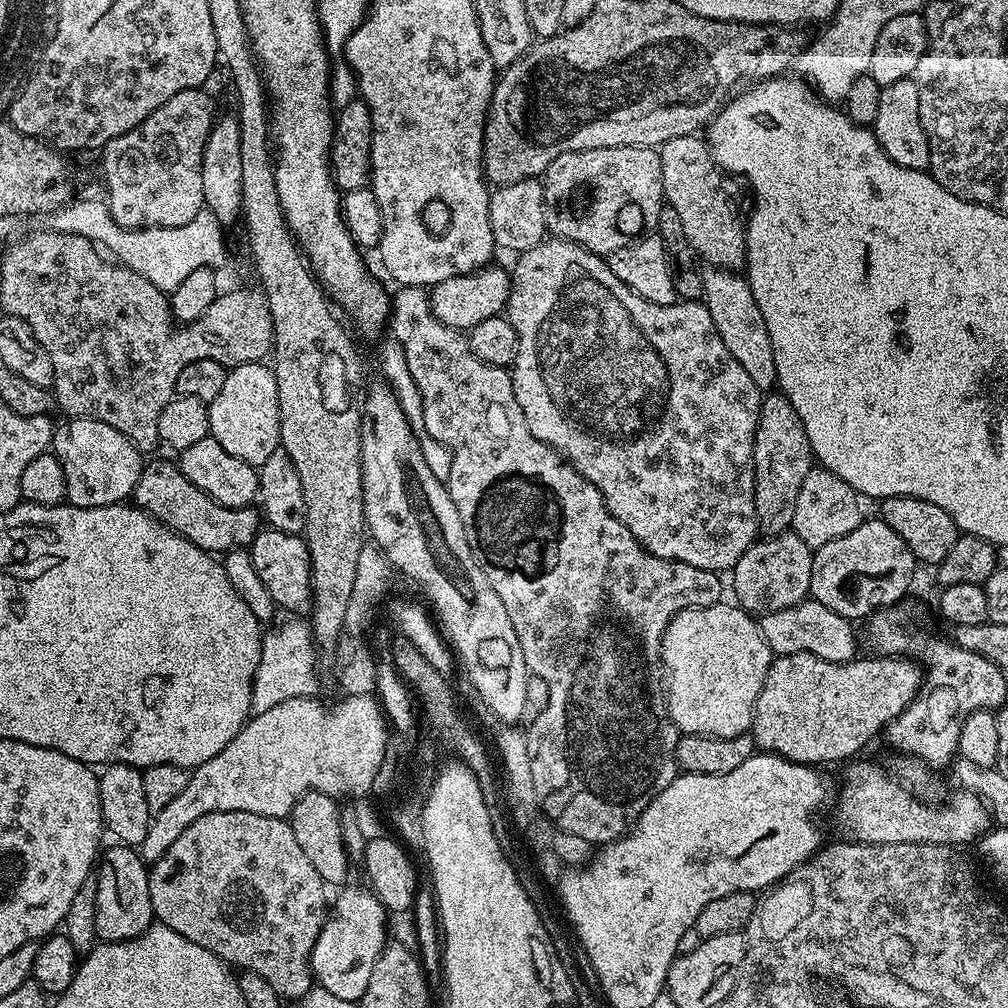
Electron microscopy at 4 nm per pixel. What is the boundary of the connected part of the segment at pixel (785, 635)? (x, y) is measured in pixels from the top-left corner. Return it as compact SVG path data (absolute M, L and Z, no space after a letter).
M809 598L786 610L765 612L759 617L758 623L760 633L766 638L776 656L809 652L835 664L845 664L847 660L857 659L853 621L834 614L834 610L826 610L826 606L822 606L822 602L817 600Z

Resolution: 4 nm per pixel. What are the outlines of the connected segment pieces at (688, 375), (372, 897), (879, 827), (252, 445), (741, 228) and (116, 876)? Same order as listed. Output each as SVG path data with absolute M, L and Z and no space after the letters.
M545 238L538 246L519 253L515 257L515 260L516 269L511 269L510 272L512 289L508 295L506 315L510 326L514 326L514 330L518 334L518 350L516 351L514 362L510 366L510 371L512 373L512 385L514 386L514 398L518 402L518 406L522 406L522 414L526 418L526 426L530 430L530 434L534 434L534 438L538 438L538 442L546 442L550 445L555 452L560 453L569 464L572 464L576 468L578 475L589 480L602 494L604 504L610 510L610 514L614 518L618 518L618 522L622 522L622 526L626 526L626 530L630 530L630 534L634 534L636 541L650 554L654 554L663 560L686 562L686 566L698 566L702 570L710 570L717 574L727 573L738 562L738 558L742 558L742 554L746 554L749 546L756 543L758 539L754 438L756 437L756 427L758 426L758 418L760 417L762 390L758 386L754 386L754 382L746 375L746 370L742 370L742 366L738 366L738 358L734 358L734 354L730 354L730 350L726 350L726 342L722 342L722 334L718 334L718 326L714 326L714 318L710 318L710 310L708 309L707 303L701 302L700 300L682 299L677 299L675 304L650 302L646 298L639 296L634 290L630 290L630 286L626 286L626 282L622 282L622 278L618 278L618 274L614 274L614 270L610 270L610 266L605 257L598 256L595 252L586 250L569 240Z
M367 887L339 889L340 897L336 905L331 905L322 930L318 934L318 942L314 942L312 951L312 978L317 985L324 987L337 998L360 1001L366 994L366 986L370 982L374 964L382 954L384 938L384 903Z
M857 759L849 763L844 772L844 785L840 788L840 797L836 800L836 824L845 832L849 841L858 844L960 844L975 845L985 832L993 827L994 821L989 807L979 796L965 790L957 790L952 801L945 808L935 808L924 804L921 797L913 794L895 775L883 772L876 764L868 760Z
M267 363L240 364L229 371L222 390L208 404L210 436L226 450L250 467L259 470L262 462L280 448L280 411L278 382Z
M699 135L670 138L665 144L659 145L658 151L662 162L665 201L674 206L678 218L682 218L682 230L686 230L693 253L703 263L705 260L708 266L743 269L748 233L744 196L740 193L741 181L717 166L707 139Z
M113 843L113 848L105 847L99 853L98 863L94 868L94 883L96 886L96 913L94 914L94 926L96 935L101 941L129 940L140 936L154 922L152 911L152 881L150 879L150 868L140 856L135 847Z

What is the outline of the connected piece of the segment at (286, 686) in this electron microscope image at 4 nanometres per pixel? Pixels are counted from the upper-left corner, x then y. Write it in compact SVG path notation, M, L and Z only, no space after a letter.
M288 618L277 632L263 637L260 659L256 662L256 673L252 679L252 712L265 712L286 698L299 696L315 697L320 688L316 681L316 654L318 647L312 639L312 630L307 619Z

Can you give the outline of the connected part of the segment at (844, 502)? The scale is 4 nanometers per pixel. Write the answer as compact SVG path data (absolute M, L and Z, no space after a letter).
M814 466L810 474L802 481L802 490L798 490L798 502L794 505L794 518L791 531L796 533L810 549L826 546L826 542L834 542L834 538L842 538L850 534L866 519L866 513L860 509L861 497L838 478L829 468Z

